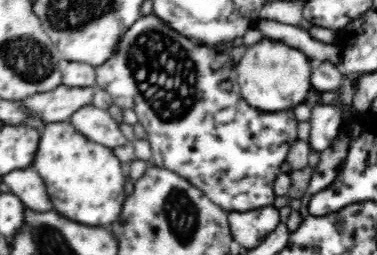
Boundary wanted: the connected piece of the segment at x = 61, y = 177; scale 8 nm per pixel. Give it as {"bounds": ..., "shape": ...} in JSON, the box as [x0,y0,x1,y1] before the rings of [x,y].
{"bounds":[32,121,134,226],"shape":[[[56,121],[45,126],[32,167],[44,178],[48,192],[52,196],[52,204],[62,216],[88,226],[98,226],[98,224],[109,226],[119,219],[127,197],[124,193],[126,181],[124,165],[128,165],[134,159],[134,147],[131,142],[126,146],[111,149],[80,134],[71,121]]]}

